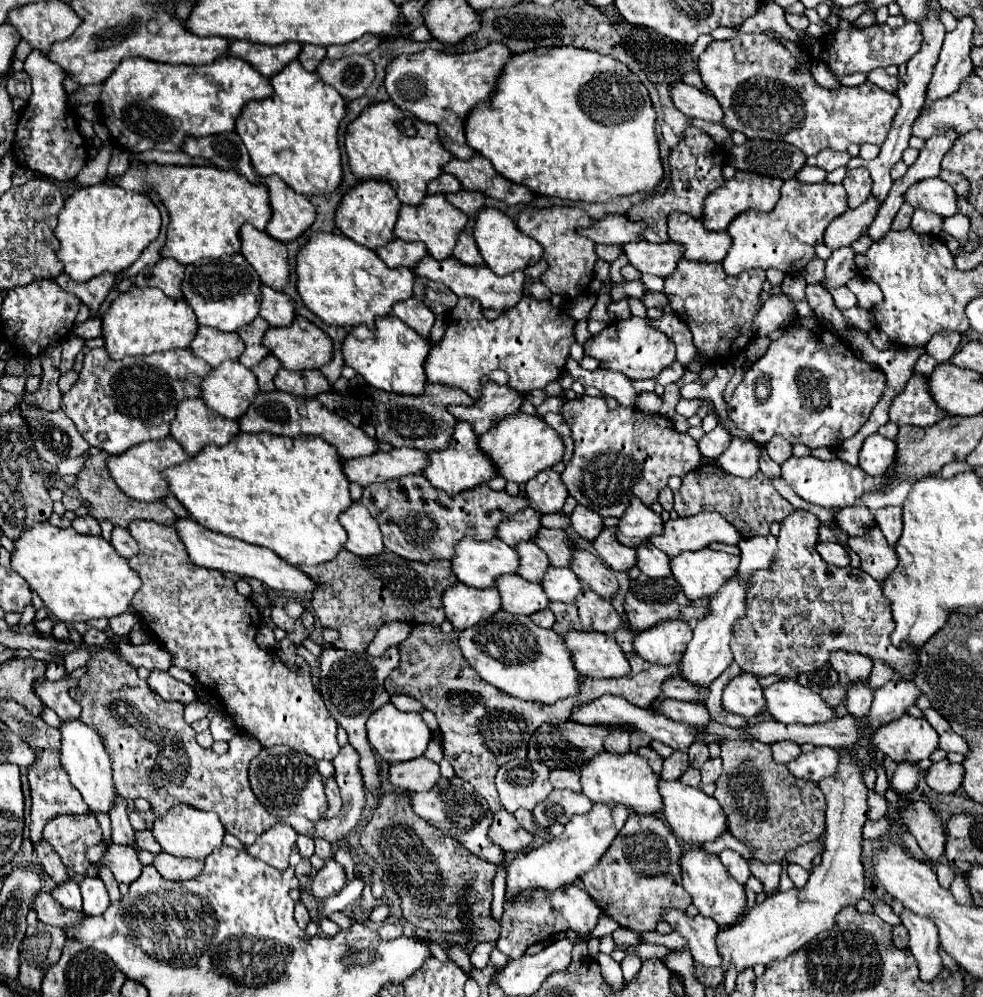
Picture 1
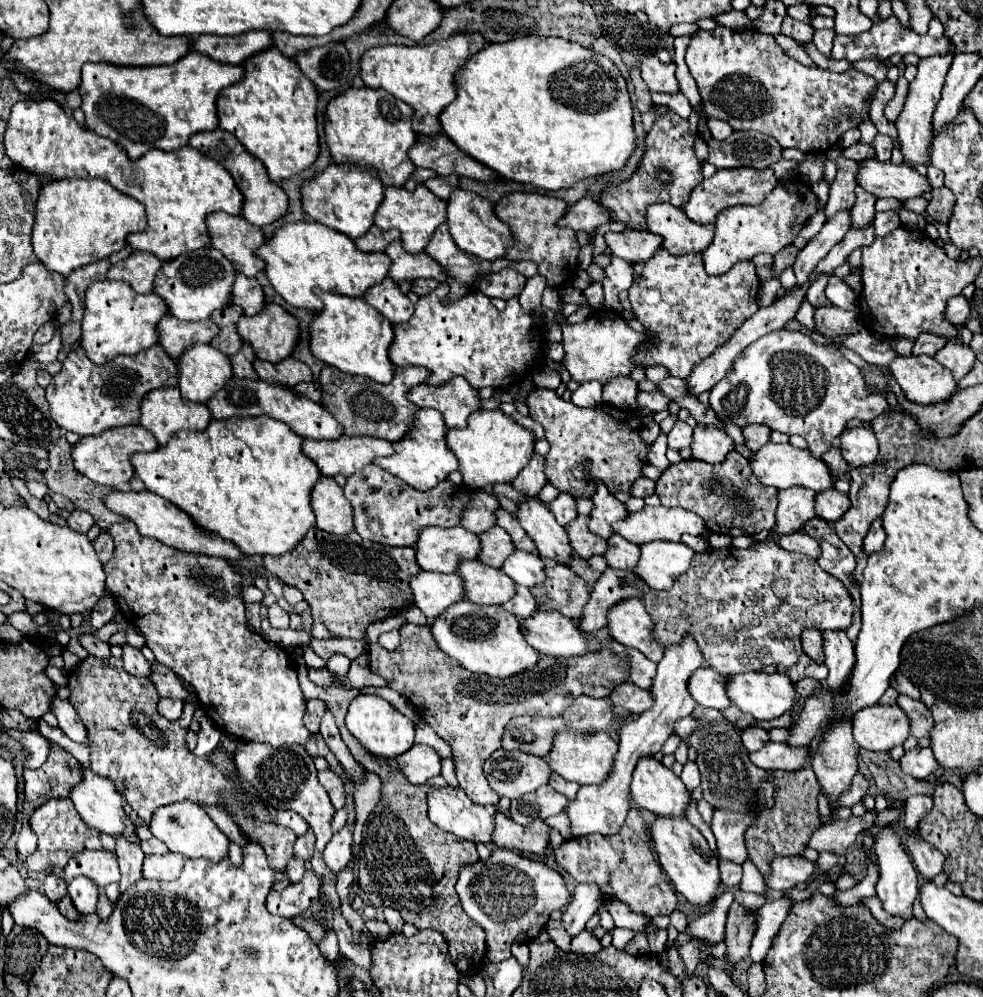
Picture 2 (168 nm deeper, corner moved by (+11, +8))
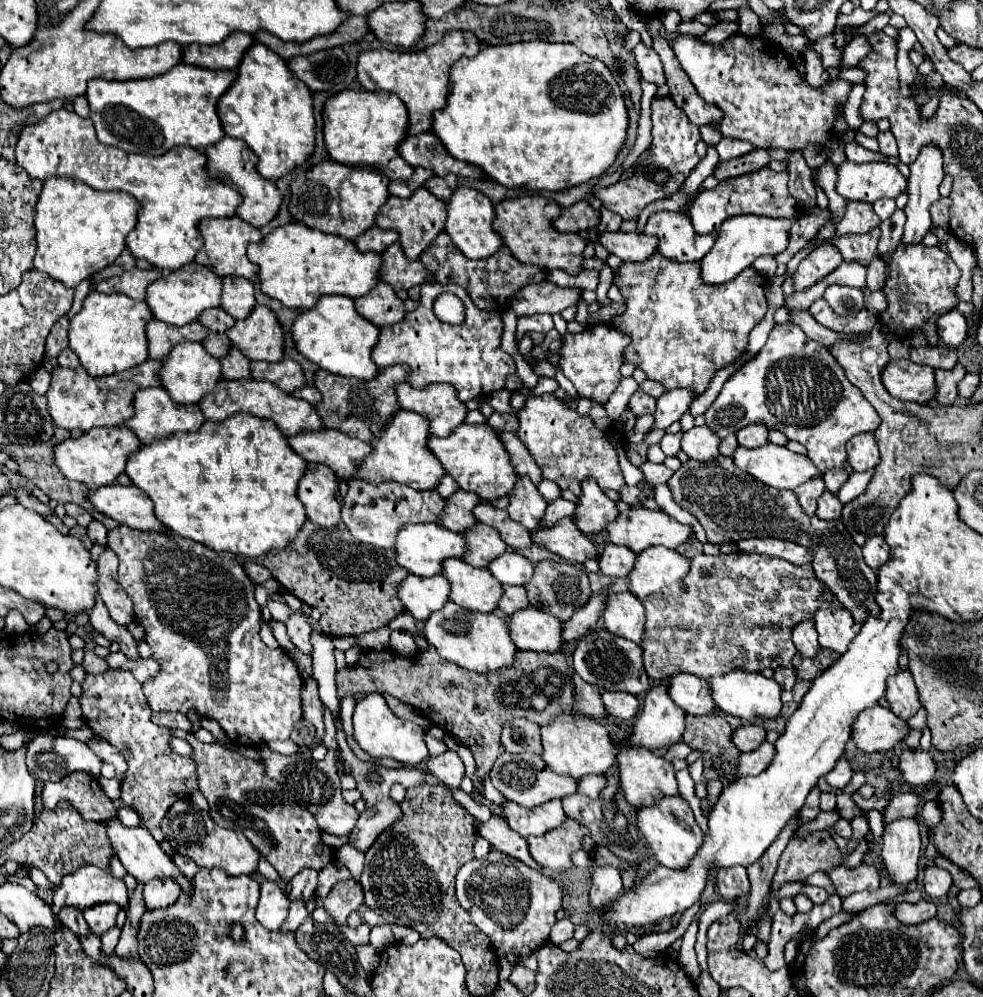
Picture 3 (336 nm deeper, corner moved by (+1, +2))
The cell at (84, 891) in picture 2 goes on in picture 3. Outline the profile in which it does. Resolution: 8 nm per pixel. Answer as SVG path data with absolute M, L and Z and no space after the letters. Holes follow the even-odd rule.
M103 902L101 906L93 906L83 912L83 916L89 924L89 930L97 936L105 934L109 928L115 926L117 914L119 914L119 906L115 902Z

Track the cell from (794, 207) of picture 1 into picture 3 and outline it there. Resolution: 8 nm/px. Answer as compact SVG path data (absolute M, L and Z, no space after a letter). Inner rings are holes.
M733 216L727 218L719 232L713 248L701 258L701 278L707 284L723 284L727 280L733 280L739 272L749 268L755 258L759 256L775 256L777 252L783 252L789 244L789 228L793 220L785 218L765 218L765 216Z

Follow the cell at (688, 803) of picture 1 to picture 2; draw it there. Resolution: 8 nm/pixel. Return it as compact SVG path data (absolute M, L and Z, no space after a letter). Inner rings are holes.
M645 756L643 760L639 760L639 764L633 772L631 798L639 808L649 810L655 816L669 816L669 818L685 818L689 804L693 802L693 796L687 790L687 786L681 782L681 778L675 776L661 762L657 762L653 756Z

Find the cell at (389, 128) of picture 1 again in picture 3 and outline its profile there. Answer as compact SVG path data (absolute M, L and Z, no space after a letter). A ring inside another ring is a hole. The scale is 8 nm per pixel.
M343 90L333 94L323 104L323 138L329 158L347 166L371 166L389 180L411 178L413 168L399 158L395 148L405 138L407 120L405 104L391 92Z

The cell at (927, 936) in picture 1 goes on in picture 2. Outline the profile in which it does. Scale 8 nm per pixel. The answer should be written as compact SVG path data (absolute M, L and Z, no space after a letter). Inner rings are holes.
M883 828L875 836L875 852L879 856L879 872L881 872L879 882L877 882L877 898L881 900L883 910L887 910L889 914L899 916L903 920L915 918L913 904L915 904L915 898L917 898L919 878L917 878L917 870L915 870L909 854L901 846L901 836L893 828Z

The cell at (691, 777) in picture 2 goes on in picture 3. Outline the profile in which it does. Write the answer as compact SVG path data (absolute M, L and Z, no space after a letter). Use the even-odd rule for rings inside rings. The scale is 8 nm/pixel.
M733 866L729 870L719 870L717 874L717 890L725 900L745 896L749 892L747 869L743 866Z

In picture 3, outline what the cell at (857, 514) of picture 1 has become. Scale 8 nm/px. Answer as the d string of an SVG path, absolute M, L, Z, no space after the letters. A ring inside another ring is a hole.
M827 490L817 500L817 518L821 518L821 520L835 520L835 518L839 518L841 510L843 510L843 504L839 502L839 498L835 494L827 492Z

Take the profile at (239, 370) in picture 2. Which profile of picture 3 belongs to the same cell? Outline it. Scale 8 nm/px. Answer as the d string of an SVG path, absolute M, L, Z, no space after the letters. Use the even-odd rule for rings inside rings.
M231 348L223 358L219 358L221 362L221 378L225 380L249 380L251 374L249 374L249 358L245 358L241 354L241 350L237 348Z

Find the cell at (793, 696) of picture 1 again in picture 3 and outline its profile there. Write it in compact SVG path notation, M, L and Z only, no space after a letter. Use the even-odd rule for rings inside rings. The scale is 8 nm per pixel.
M735 670L735 672L711 676L707 680L707 684L709 684L711 698L713 698L715 706L729 716L753 720L753 718L775 718L781 712L781 688L773 678L765 678L765 676L753 674L753 672Z

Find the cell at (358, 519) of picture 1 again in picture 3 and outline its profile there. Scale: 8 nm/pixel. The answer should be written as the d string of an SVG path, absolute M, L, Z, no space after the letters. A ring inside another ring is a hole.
M307 462L307 470L297 484L297 498L307 510L307 518L319 526L335 526L341 520L341 500L337 478L325 464Z

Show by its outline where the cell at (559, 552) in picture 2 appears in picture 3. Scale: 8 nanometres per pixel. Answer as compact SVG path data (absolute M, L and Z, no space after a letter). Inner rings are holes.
M517 476L517 482L509 494L509 518L521 522L529 532L541 526L541 514L545 512L547 502L537 492L537 486L525 478Z

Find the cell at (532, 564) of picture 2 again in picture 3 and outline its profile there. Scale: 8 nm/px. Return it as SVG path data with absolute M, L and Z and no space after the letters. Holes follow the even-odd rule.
M515 550L503 552L501 556L493 558L489 562L487 570L501 584L511 584L511 586L523 586L533 576L533 564L525 556L517 554Z

